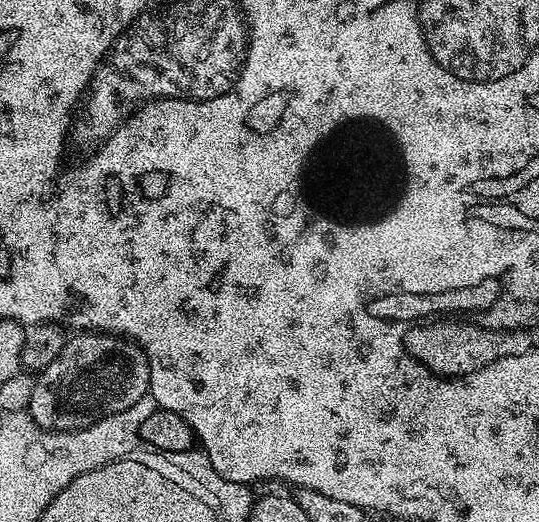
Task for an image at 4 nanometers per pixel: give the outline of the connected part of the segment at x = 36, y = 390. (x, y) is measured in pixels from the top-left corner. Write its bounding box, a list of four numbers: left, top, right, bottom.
[28,330,149,426]

